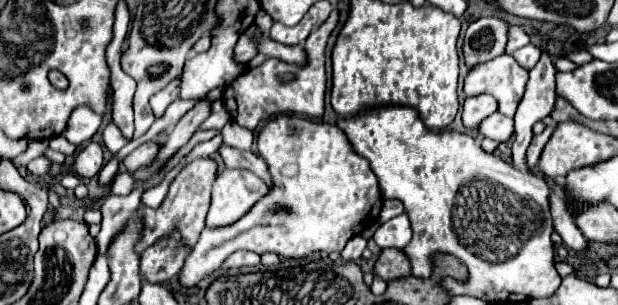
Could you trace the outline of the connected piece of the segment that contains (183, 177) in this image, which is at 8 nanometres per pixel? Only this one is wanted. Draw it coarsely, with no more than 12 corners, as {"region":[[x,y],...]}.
{"region":[[217,164],[179,172],[157,210],[145,212],[143,252],[175,228],[193,246],[205,228]]}

